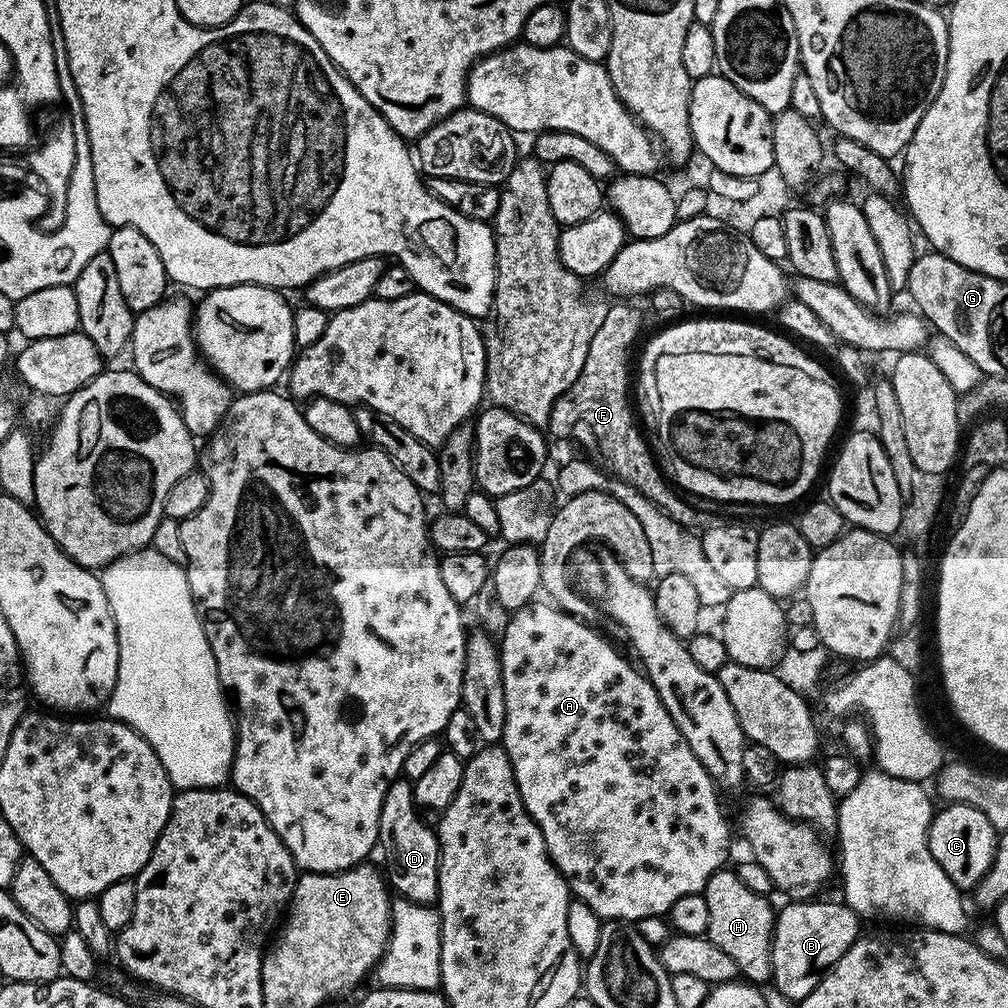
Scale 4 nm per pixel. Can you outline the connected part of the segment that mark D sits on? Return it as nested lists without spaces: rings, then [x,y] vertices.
[[[397,778],[388,785],[386,798],[382,798],[380,815],[379,847],[384,847],[388,855],[386,880],[391,891],[397,897],[409,900],[421,906],[432,906],[437,903],[438,870],[440,869],[439,835],[423,820],[421,809],[416,806],[412,793],[413,785],[403,778]]]

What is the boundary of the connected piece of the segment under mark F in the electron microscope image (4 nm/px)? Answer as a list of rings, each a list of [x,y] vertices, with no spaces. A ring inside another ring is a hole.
[[[616,302],[609,307],[602,326],[598,326],[598,334],[594,334],[590,342],[586,366],[582,366],[578,382],[574,382],[574,386],[570,386],[566,394],[557,398],[547,427],[553,428],[558,435],[569,436],[582,447],[597,452],[604,459],[603,467],[613,477],[634,486],[636,491],[640,491],[682,527],[689,530],[712,528],[717,525],[718,517],[712,512],[699,512],[694,505],[683,500],[685,497],[666,479],[658,460],[656,465],[656,460],[632,417],[632,408],[628,405],[628,348],[635,346],[636,339],[640,336],[640,327],[644,324],[643,314],[632,304],[635,303]]]

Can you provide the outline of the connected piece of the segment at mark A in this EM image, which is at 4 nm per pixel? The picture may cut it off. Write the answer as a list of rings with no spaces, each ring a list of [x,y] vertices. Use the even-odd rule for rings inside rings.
[[[533,602],[522,606],[517,612],[511,613],[507,617],[508,629],[504,632],[504,637],[499,637],[498,647],[500,649],[500,673],[502,674],[502,682],[504,683],[504,701],[506,702],[506,726],[504,727],[504,738],[502,747],[508,760],[512,763],[512,773],[516,779],[516,785],[520,791],[522,802],[526,806],[526,810],[534,818],[534,822],[538,826],[538,830],[542,830],[542,838],[548,847],[548,857],[556,863],[556,869],[563,874],[564,880],[569,886],[571,895],[575,899],[581,900],[586,906],[590,906],[590,910],[594,910],[594,914],[600,917],[601,921],[606,920],[627,920],[629,922],[641,922],[640,920],[648,920],[651,916],[663,917],[674,906],[674,902],[678,902],[678,898],[682,898],[686,894],[694,894],[695,892],[703,893],[706,882],[710,882],[710,878],[725,867],[724,864],[728,860],[728,847],[731,846],[732,840],[728,837],[728,820],[724,817],[724,812],[720,809],[720,800],[716,797],[718,793],[717,785],[713,784],[710,774],[702,766],[702,762],[698,762],[698,758],[694,754],[694,750],[690,750],[688,739],[678,730],[678,726],[670,718],[670,714],[666,710],[666,706],[662,706],[662,702],[658,698],[658,694],[654,690],[654,686],[648,681],[648,677],[644,675],[639,667],[627,664],[598,633],[592,629],[585,621],[578,620],[574,616],[569,616],[567,612],[561,612],[559,608],[551,603]]]

